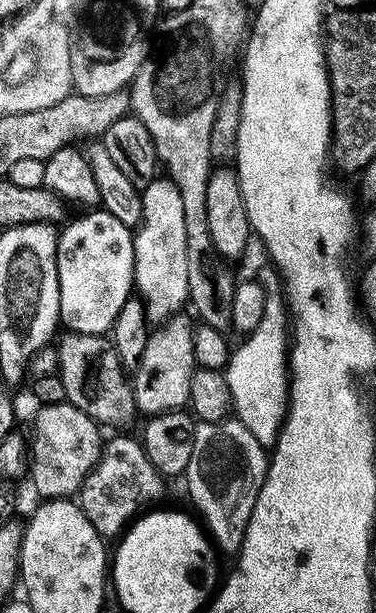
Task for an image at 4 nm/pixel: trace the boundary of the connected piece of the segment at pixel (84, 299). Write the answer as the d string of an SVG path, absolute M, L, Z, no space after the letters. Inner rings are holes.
M103 210L84 213L77 220L69 219L56 238L60 318L65 329L103 337L115 329L120 312L129 303L128 291L131 293L134 288L134 232Z

